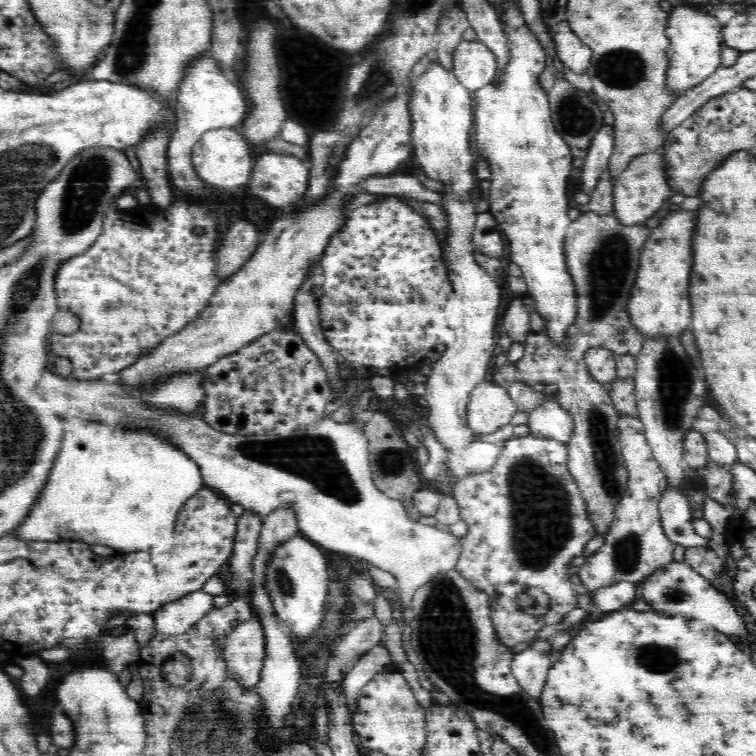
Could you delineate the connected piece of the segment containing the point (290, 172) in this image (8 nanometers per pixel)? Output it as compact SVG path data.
M262 151L255 160L251 178L246 188L257 198L284 210L297 208L304 201L304 194L309 188L309 171L304 161L292 154L278 154L273 151Z

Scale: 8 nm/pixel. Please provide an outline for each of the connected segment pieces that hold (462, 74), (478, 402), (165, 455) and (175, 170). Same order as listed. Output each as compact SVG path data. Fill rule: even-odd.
M460 42L453 52L451 70L462 86L478 90L496 79L497 57L482 42Z
M482 381L473 388L467 402L466 425L474 433L490 434L508 424L516 411L518 411L518 407L508 394L508 389L496 385L495 381Z
M76 422L76 428L72 428L72 424L63 424L64 438L60 442L59 454L51 468L50 477L47 479L46 485L43 487L42 493L38 494L35 499L34 506L30 508L30 515L24 519L23 524L11 531L11 536L18 537L18 540L26 541L82 541L83 543L104 544L104 546L112 546L112 548L122 548L122 550L150 550L158 544L164 544L174 535L175 523L179 510L184 506L184 502L188 498L194 497L196 492L200 491L204 484L201 471L198 465L190 459L189 455L176 448L171 442L159 437L157 432L149 430L132 430L131 428L108 428L107 424L94 424L94 422ZM100 430L108 430L108 434L112 436L76 436L76 434L100 434Z
M210 54L206 58L198 58L190 74L186 74L186 82L182 82L182 90L178 90L178 102L174 102L177 115L176 128L172 128L171 139L167 146L167 158L171 180L182 192L208 192L208 184L197 175L193 165L193 148L202 134L207 130L222 128L240 128L242 122L250 115L251 106L242 93L242 86L233 75L222 71L218 61Z

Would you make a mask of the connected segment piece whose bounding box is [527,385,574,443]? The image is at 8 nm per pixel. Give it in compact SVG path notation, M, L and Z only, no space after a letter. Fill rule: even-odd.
M546 385L542 393L544 402L528 413L527 426L530 433L567 443L574 434L574 421L570 413L556 403L557 386Z

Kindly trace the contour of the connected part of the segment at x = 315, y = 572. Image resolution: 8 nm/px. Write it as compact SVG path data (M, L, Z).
M295 534L274 548L274 554L266 564L267 593L280 620L288 624L292 635L302 642L310 640L312 634L322 626L326 614L328 596L328 562L316 544L308 538Z

